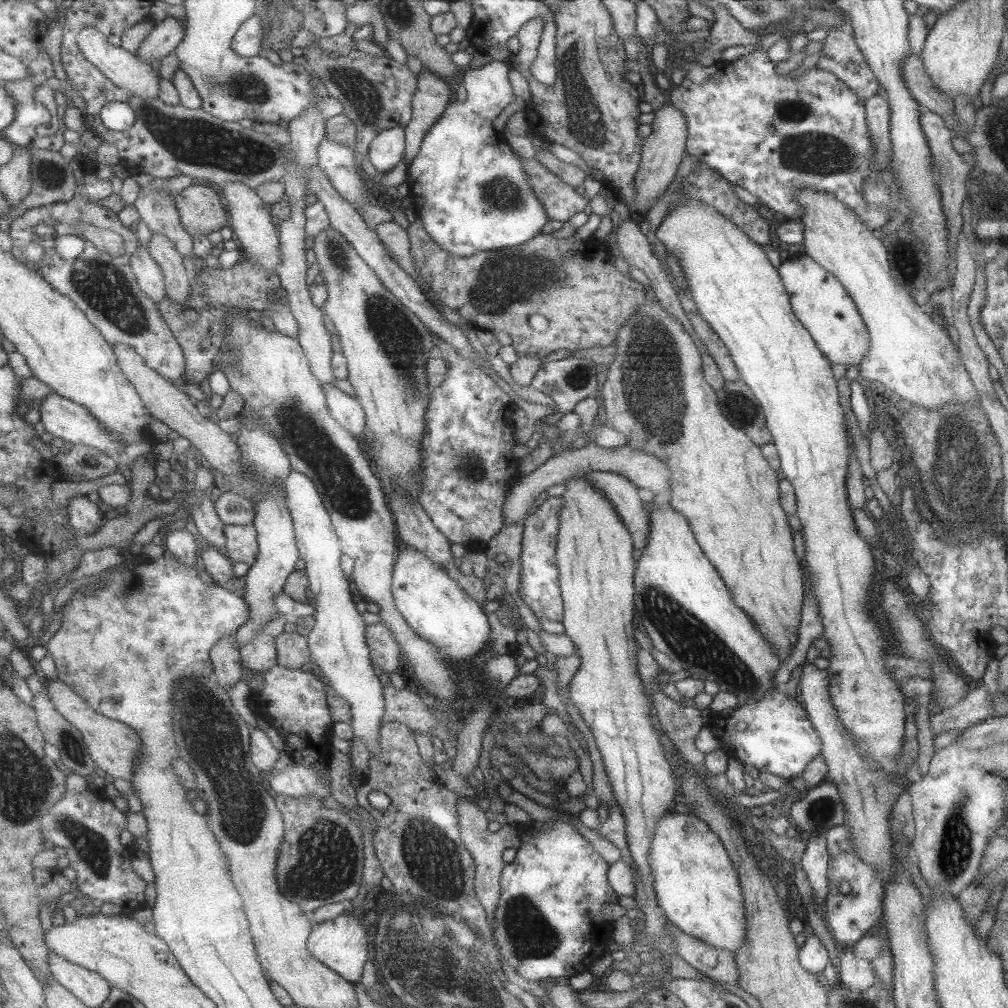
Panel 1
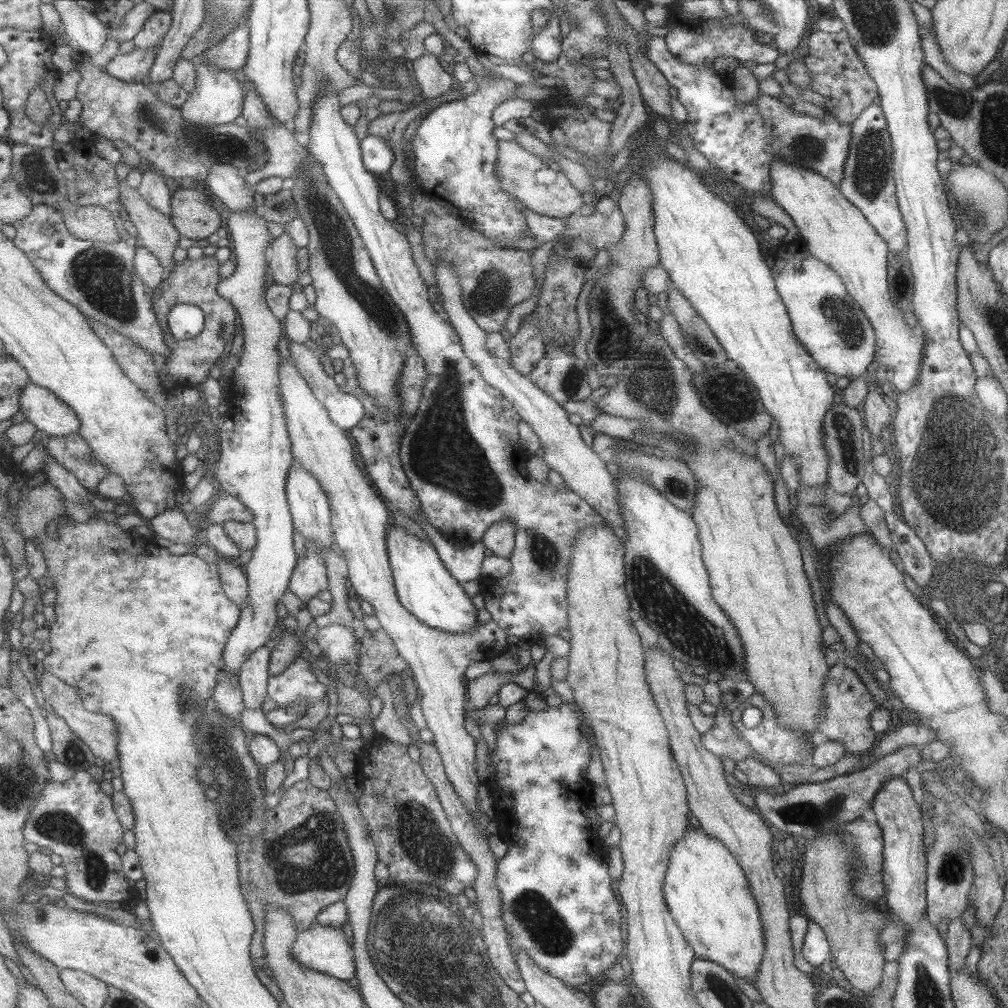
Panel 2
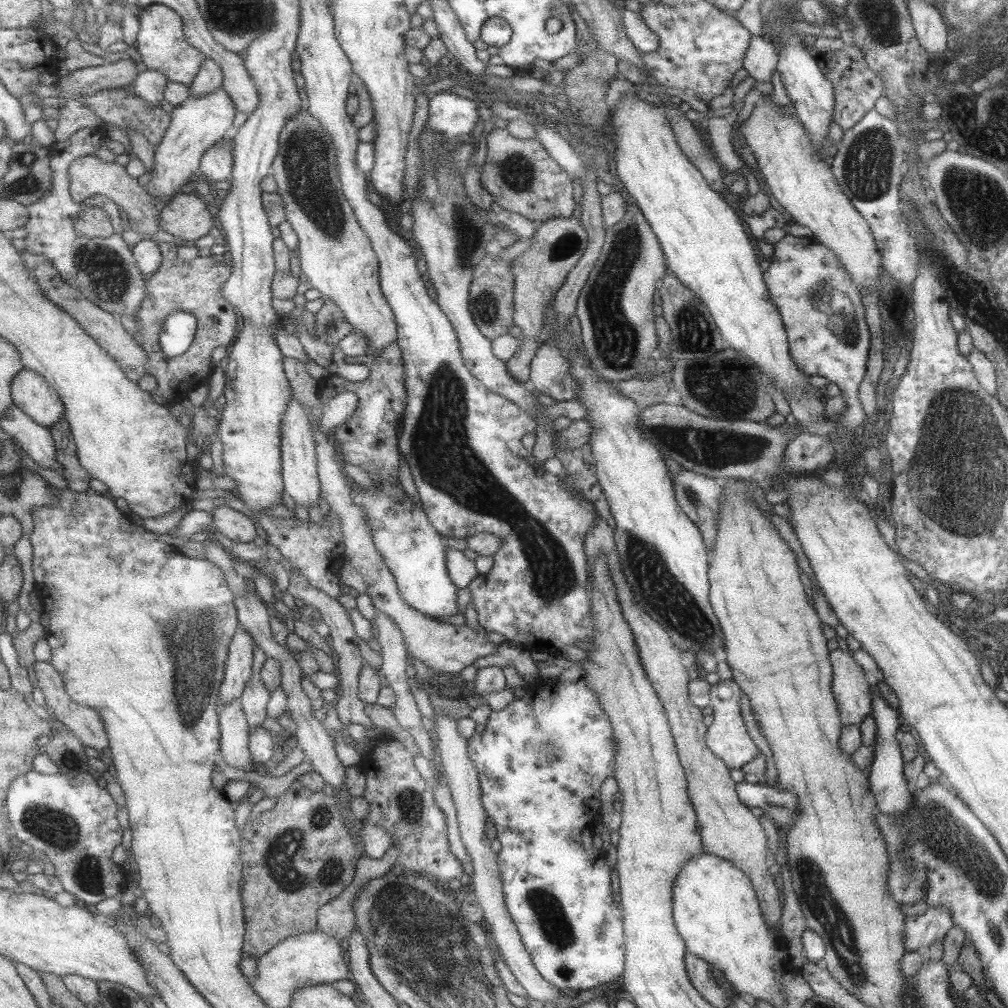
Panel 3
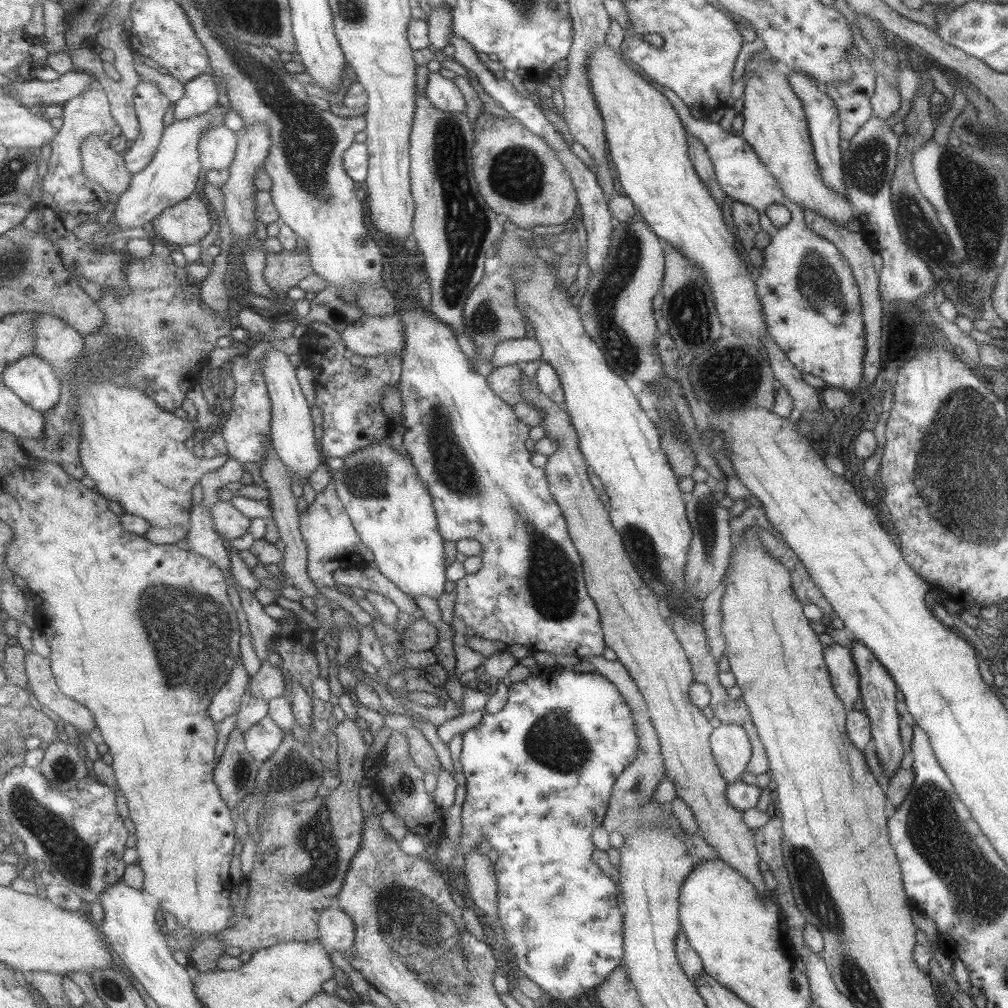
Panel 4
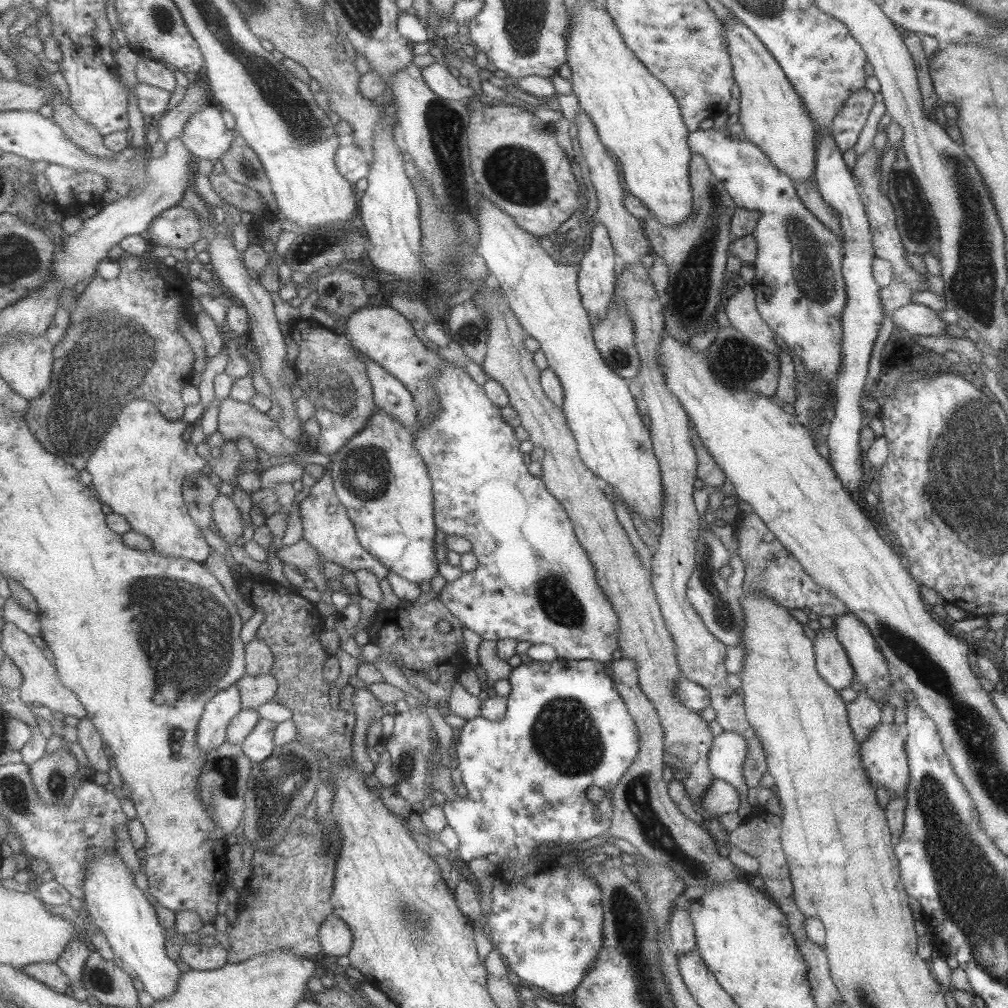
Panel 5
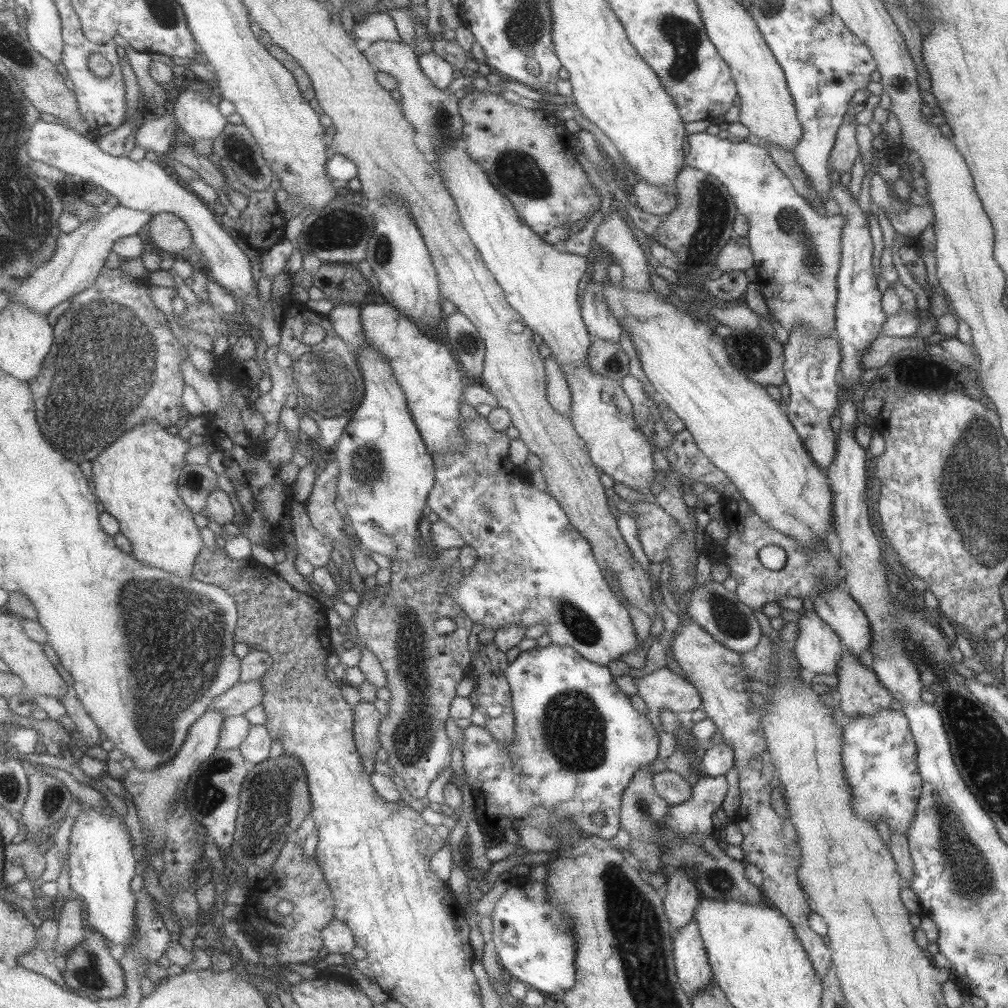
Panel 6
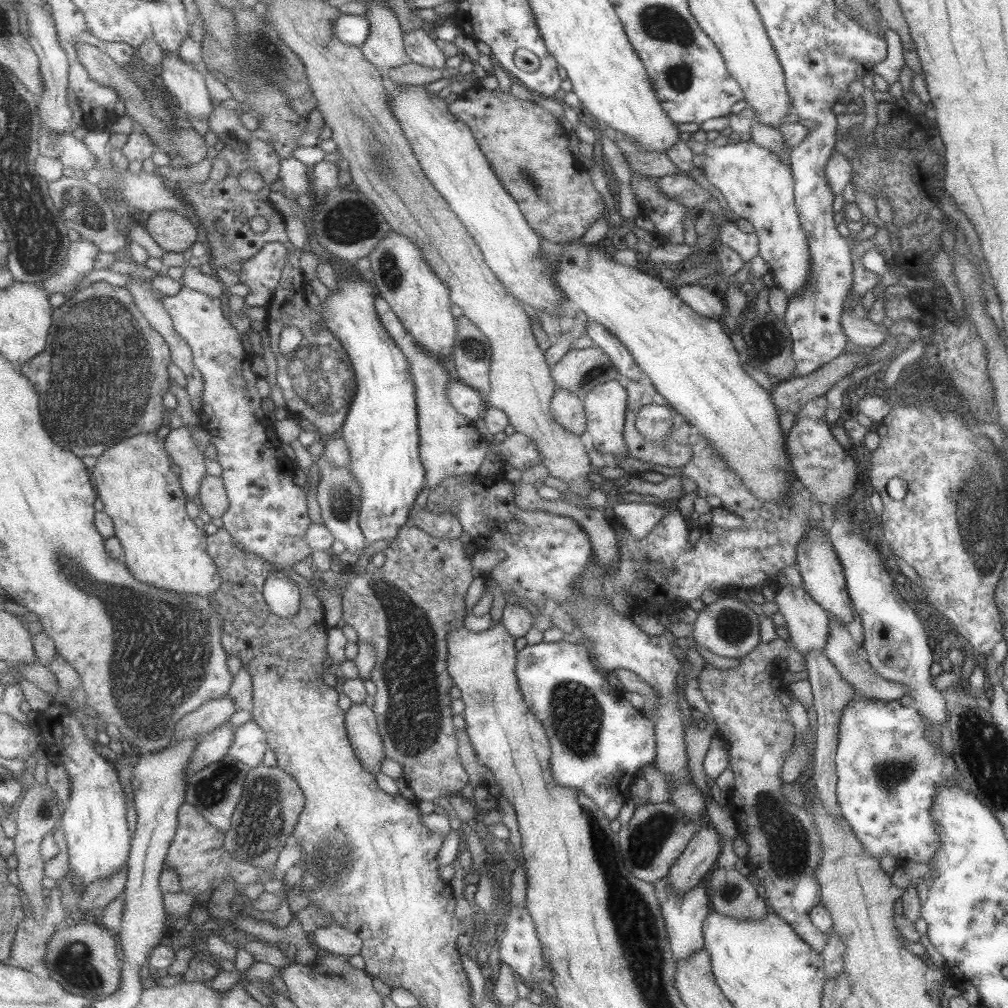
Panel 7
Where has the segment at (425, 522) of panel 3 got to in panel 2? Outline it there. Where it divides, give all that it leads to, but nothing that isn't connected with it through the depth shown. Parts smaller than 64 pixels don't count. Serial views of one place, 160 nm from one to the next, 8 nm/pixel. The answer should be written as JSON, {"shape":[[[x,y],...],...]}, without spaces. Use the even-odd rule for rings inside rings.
{"shape":[[[393,524],[389,527],[387,544],[397,592],[405,608],[418,616],[423,624],[451,634],[463,634],[479,626],[471,596],[465,592],[463,583],[445,566],[432,541],[421,540],[419,536]]]}

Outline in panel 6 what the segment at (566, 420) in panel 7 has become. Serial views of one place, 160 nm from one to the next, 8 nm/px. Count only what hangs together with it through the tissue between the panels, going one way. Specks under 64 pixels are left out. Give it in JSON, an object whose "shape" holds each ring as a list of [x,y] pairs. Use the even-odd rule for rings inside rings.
{"shape":[[[550,353],[545,357],[546,399],[551,408],[562,415],[569,416],[572,403],[567,379],[560,370],[557,359]]]}

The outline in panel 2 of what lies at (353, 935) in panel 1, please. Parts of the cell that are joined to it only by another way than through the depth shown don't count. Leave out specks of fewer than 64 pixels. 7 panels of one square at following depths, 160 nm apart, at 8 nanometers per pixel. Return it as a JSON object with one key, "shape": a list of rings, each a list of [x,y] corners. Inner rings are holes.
{"shape":[[[319,922],[297,935],[292,946],[292,954],[305,968],[312,968],[317,972],[335,976],[339,980],[346,980],[350,983],[356,981],[356,956],[352,940],[345,938],[341,928],[323,926]]]}

